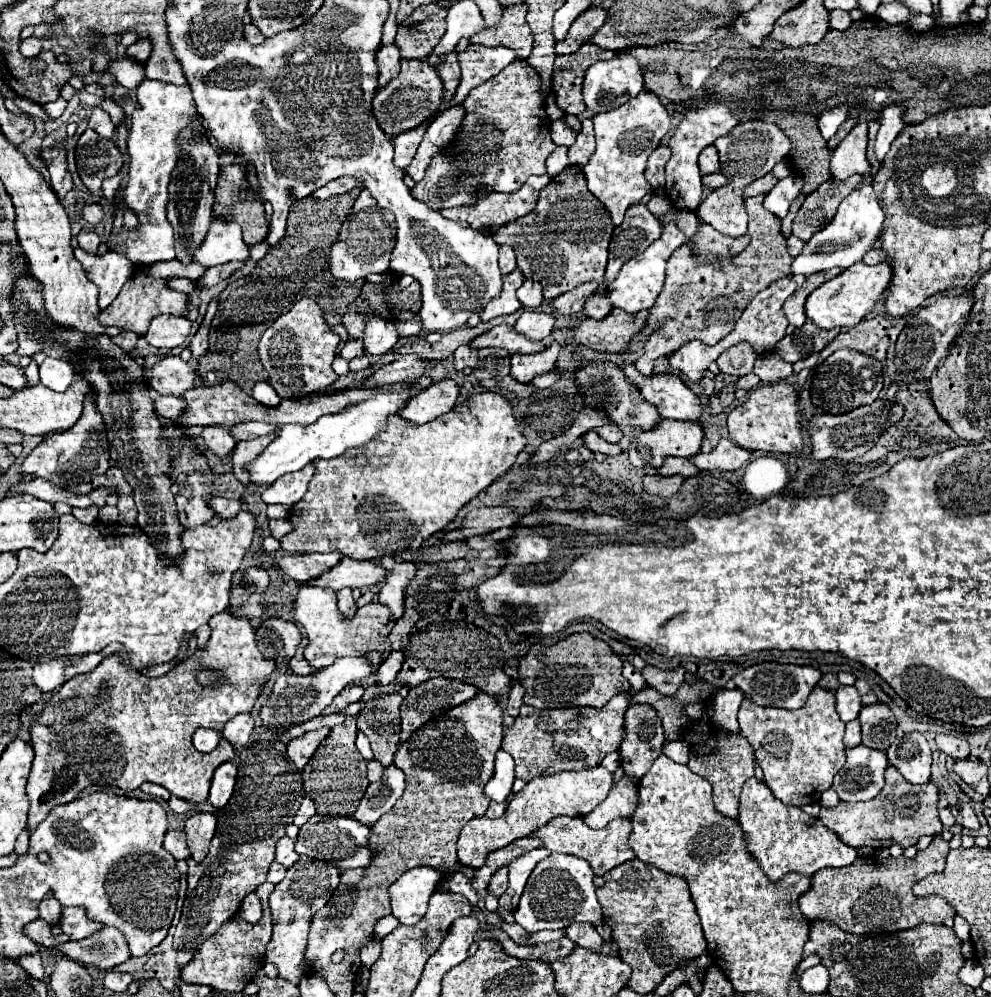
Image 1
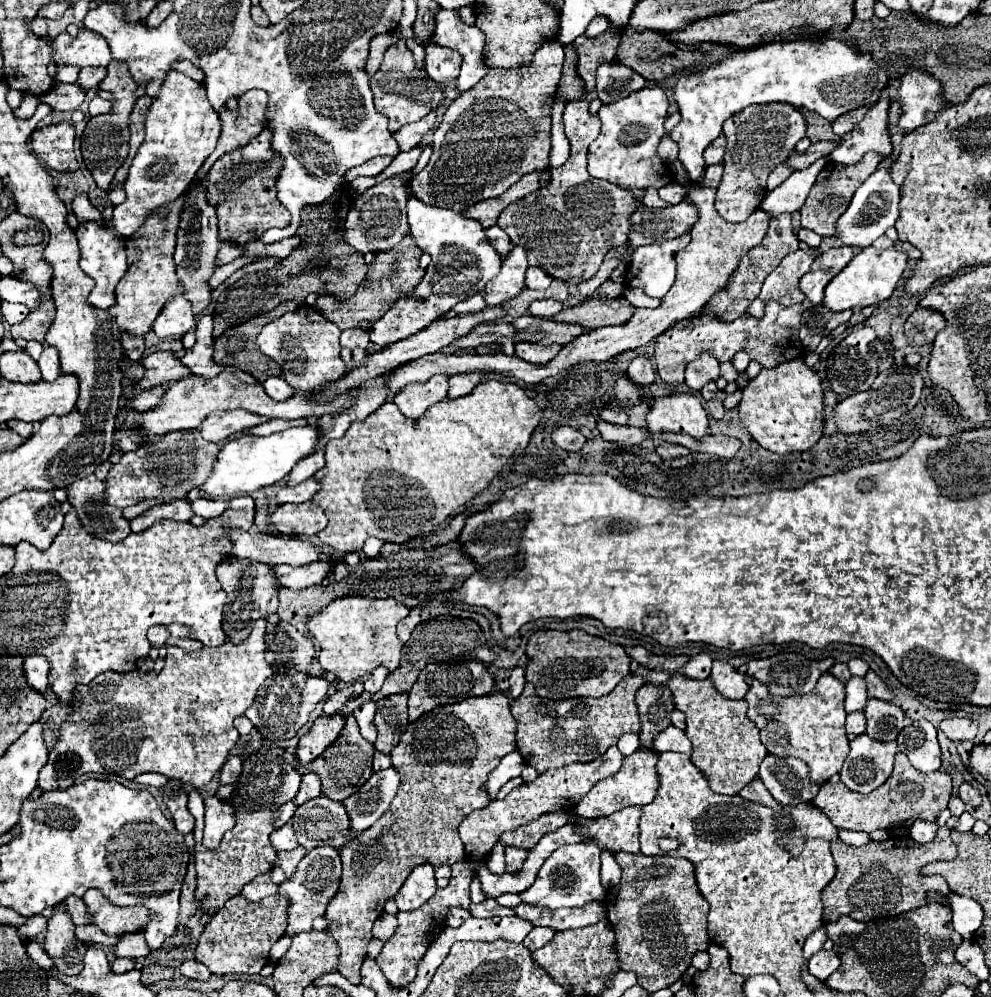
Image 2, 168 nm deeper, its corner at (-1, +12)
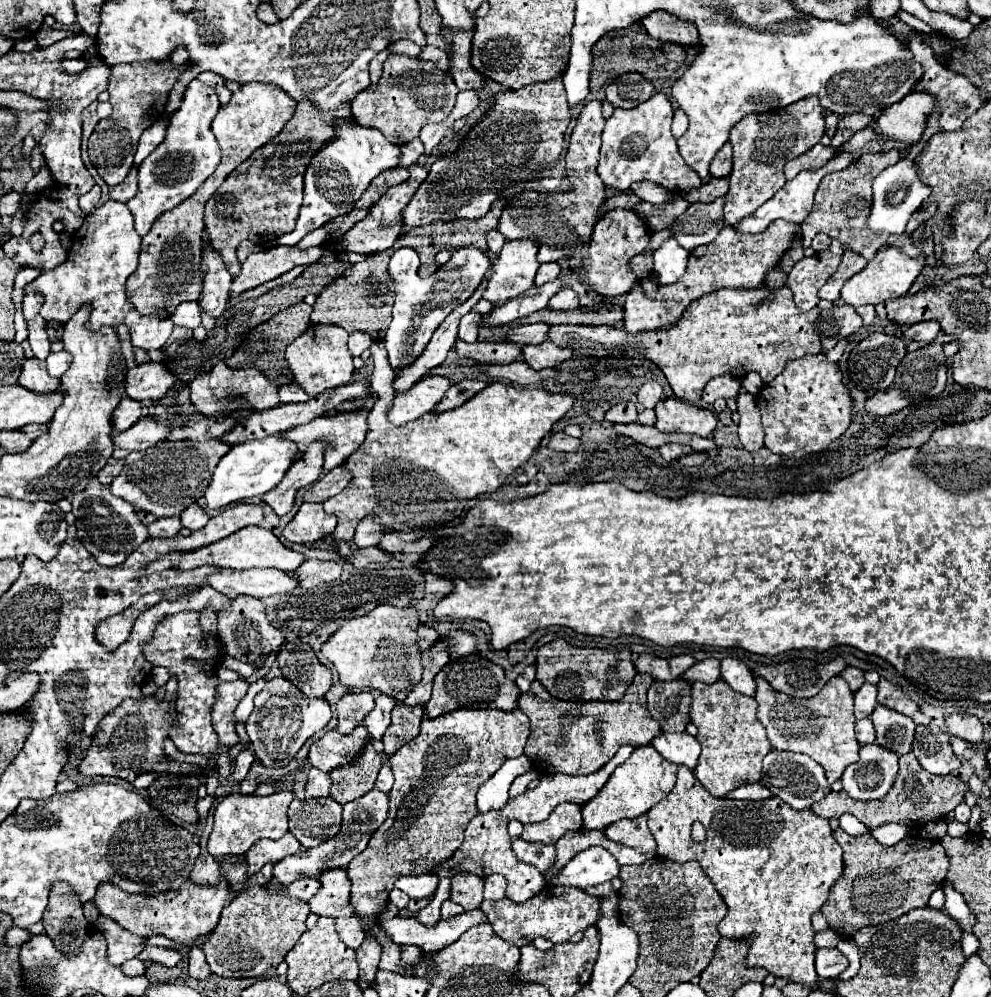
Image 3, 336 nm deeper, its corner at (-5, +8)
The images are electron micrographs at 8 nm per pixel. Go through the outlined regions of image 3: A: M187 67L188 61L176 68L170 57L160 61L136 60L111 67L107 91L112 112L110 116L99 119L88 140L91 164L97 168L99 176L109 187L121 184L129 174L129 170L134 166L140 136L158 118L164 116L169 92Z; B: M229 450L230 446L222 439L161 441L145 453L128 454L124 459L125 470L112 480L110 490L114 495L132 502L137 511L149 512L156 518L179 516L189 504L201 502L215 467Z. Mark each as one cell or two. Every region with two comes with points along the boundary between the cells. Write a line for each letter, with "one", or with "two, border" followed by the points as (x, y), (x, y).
A: one
B: one

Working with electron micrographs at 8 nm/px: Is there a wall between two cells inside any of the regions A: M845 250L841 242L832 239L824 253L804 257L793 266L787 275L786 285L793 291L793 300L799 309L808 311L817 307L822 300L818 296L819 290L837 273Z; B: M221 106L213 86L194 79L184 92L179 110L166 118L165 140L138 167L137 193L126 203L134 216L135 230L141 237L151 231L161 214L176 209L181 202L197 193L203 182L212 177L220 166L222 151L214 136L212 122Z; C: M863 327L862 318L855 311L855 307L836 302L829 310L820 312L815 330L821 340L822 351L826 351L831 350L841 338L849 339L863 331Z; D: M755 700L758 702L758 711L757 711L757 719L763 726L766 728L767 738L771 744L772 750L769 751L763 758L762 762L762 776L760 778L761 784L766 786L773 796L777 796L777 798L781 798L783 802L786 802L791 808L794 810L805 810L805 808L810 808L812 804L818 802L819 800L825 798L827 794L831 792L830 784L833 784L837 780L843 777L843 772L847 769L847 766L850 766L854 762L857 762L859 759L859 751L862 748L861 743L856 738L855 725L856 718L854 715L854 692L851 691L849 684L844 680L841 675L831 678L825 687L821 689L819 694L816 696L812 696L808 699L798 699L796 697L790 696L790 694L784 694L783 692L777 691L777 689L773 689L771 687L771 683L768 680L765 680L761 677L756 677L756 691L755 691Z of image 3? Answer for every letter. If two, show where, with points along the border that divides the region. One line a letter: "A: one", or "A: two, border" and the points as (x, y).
A: one
B: one
C: one
D: two, border (772, 748), (805, 753), (812, 757), (824, 770), (825, 777), (830, 783)

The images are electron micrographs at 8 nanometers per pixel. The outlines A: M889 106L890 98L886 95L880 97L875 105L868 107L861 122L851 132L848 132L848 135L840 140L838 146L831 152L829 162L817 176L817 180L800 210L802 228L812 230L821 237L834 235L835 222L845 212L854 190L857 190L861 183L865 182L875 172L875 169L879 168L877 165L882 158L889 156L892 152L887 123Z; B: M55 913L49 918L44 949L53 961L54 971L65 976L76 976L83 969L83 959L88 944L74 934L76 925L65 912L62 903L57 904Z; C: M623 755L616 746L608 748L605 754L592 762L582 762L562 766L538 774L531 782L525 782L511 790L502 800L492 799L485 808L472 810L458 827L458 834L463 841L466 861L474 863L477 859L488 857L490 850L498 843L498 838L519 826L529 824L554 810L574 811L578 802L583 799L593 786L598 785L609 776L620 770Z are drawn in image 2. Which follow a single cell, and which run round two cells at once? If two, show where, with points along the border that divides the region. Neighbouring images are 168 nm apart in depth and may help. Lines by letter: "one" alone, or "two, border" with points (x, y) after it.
A: two, border (882, 157), (876, 152), (868, 151), (852, 164), (829, 160)
B: one
C: one

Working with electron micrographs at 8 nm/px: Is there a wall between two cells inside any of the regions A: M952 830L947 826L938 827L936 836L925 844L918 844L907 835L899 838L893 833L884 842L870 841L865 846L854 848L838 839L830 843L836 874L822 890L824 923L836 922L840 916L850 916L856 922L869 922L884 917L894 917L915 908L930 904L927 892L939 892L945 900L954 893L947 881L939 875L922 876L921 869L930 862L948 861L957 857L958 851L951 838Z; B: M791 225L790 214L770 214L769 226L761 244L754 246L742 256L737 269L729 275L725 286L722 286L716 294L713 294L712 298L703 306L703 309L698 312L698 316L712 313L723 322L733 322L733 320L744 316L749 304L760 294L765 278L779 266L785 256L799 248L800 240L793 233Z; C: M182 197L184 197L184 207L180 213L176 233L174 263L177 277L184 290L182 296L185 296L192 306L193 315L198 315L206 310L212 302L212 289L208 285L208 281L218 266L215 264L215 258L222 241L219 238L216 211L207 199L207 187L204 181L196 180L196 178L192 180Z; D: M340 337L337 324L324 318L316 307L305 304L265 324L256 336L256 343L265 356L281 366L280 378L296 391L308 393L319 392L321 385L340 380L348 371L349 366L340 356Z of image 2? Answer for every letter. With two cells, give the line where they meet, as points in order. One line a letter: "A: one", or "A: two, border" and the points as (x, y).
A: one
B: one
C: one
D: one

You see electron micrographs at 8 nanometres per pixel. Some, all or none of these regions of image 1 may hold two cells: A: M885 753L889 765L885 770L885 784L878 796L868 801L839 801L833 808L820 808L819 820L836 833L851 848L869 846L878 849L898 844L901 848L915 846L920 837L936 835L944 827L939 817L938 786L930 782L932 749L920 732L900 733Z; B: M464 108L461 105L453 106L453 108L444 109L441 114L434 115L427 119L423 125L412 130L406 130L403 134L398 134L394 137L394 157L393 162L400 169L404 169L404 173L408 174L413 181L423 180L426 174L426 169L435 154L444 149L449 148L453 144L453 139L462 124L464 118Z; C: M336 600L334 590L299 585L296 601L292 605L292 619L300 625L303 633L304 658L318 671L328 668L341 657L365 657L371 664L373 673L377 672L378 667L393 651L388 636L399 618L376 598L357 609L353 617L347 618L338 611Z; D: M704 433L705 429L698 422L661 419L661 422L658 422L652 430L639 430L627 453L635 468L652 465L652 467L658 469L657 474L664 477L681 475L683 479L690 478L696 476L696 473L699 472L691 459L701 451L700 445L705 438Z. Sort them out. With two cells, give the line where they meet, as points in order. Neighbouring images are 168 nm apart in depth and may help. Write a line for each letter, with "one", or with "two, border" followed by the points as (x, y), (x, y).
A: two, border (889, 765), (892, 765), (911, 783), (918, 784), (929, 781)
B: two, border (434, 116), (425, 129), (413, 158), (405, 169)
C: one
D: two, border (690, 459), (682, 456), (669, 456), (656, 468)

